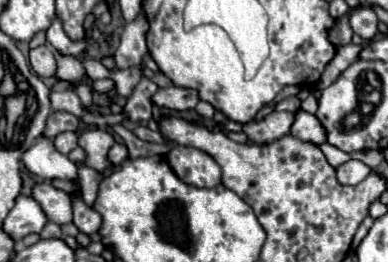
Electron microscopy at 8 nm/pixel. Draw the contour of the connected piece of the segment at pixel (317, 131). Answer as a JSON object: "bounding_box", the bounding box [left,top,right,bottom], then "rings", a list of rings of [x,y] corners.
{"bounding_box":[292,110,326,146],"rings":[[[304,110],[296,112],[296,120],[292,124],[292,136],[300,138],[300,140],[308,140],[316,146],[326,144],[326,130],[322,130],[322,124],[318,122],[316,116],[312,116]]]}

